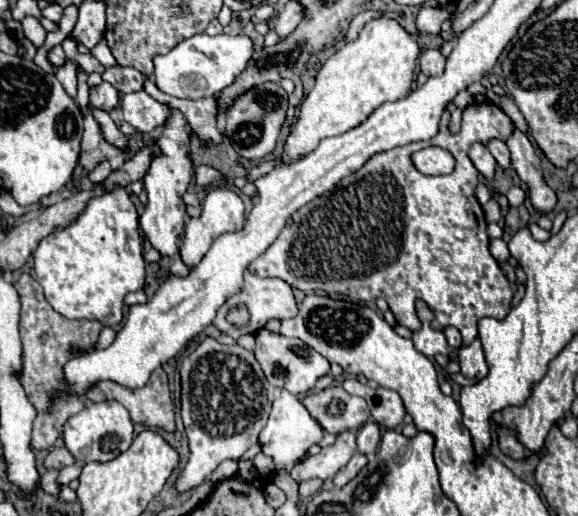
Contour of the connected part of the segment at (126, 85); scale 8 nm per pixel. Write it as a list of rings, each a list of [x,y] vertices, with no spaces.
[[[123,66],[107,68],[103,74],[103,80],[113,84],[121,94],[139,92],[143,90],[143,84],[145,84],[145,76],[141,72],[137,72],[135,68],[123,68]]]

